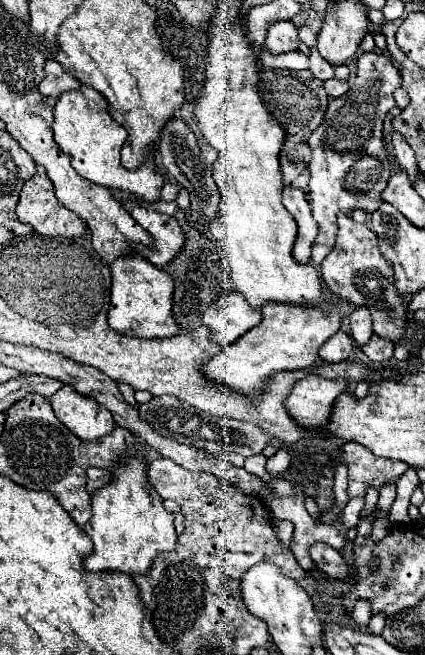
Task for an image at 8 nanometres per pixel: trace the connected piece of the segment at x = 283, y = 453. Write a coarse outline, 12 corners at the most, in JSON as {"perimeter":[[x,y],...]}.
{"perimeter":[[281,447],[267,459],[267,471],[277,475],[291,463],[291,455]]}

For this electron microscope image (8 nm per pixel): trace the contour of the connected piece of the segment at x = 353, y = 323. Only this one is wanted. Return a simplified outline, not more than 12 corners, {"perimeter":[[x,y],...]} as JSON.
{"perimeter":[[357,307],[351,313],[351,337],[359,345],[371,339],[371,313]]}

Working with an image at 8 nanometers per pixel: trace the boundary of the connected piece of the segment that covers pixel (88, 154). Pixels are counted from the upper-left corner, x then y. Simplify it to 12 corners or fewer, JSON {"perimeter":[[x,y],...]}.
{"perimeter":[[95,89],[63,93],[55,141],[83,179],[161,199],[155,149],[135,171],[119,163],[125,129]]}

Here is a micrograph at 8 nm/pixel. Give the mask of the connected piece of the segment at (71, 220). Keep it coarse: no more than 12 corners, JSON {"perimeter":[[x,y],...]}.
{"perimeter":[[45,169],[23,185],[17,203],[21,223],[39,235],[81,237],[79,215],[53,193]]}

